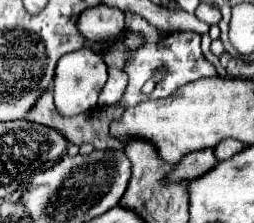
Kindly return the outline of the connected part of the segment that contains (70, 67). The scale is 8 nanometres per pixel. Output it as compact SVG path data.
M88 47L74 51L74 53L66 53L66 57L62 57L56 65L56 75L52 83L52 93L54 93L58 111L62 115L78 115L78 113L86 113L94 109L106 79L108 79L106 63L102 61L100 55L92 53Z

